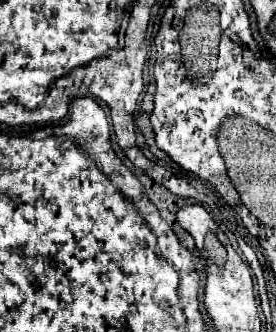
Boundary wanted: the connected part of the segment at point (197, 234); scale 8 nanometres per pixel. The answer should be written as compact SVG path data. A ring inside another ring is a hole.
M183 206L177 212L177 222L181 224L181 228L185 228L193 240L195 246L203 252L203 240L207 232L213 232L217 236L221 236L221 244L225 244L225 236L223 232L217 228L217 224L211 220L211 216L207 214L207 210L203 206Z

